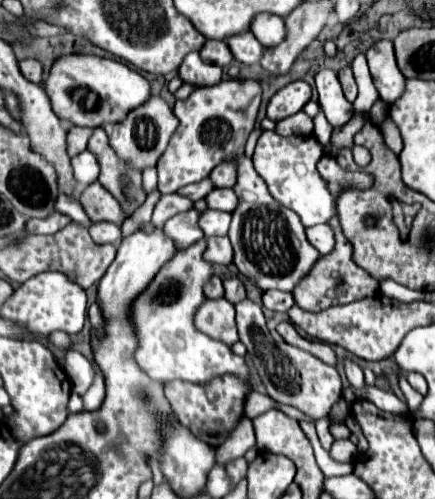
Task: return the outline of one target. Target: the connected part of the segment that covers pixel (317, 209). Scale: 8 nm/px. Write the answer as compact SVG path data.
M264 131L254 151L254 169L266 181L268 191L276 201L292 209L302 219L304 227L328 223L336 213L334 197L316 167L322 157L324 157L324 147L314 135L282 137L276 131Z

